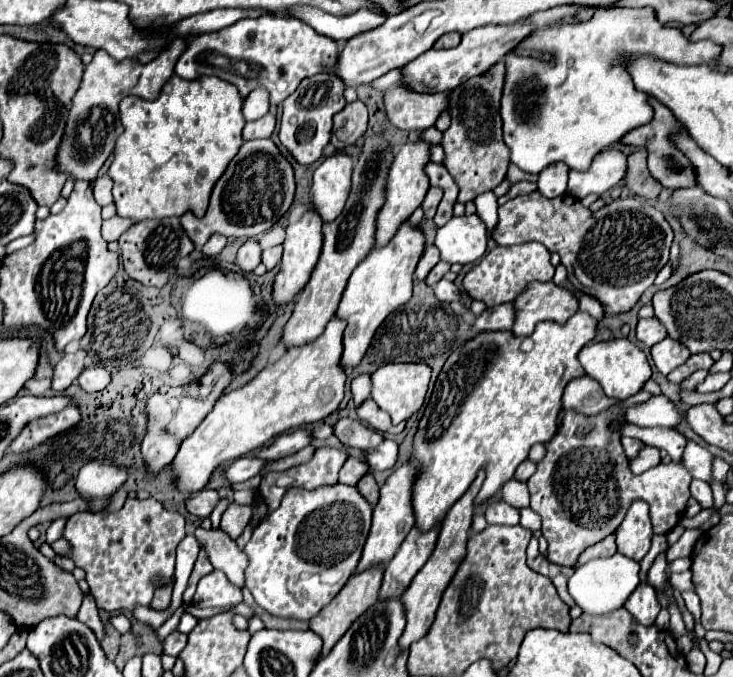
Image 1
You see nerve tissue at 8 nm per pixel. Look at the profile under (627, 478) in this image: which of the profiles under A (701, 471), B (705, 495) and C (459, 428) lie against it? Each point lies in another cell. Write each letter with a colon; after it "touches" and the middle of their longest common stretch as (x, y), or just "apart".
A: touches (686, 469)
B: touches (689, 486)
C: touches (555, 432)

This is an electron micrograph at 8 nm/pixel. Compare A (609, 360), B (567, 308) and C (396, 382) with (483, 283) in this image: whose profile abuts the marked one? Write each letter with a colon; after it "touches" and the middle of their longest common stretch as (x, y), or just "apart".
A: apart
B: touches (530, 283)
C: apart

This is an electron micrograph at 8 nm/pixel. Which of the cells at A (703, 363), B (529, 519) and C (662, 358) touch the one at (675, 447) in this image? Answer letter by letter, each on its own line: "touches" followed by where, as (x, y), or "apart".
A: apart
B: apart
C: apart

